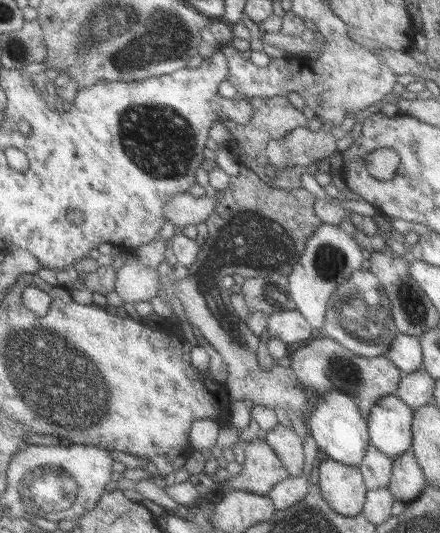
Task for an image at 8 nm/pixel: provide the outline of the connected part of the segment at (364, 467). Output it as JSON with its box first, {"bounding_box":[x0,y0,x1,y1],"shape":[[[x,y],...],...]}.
{"bounding_box":[357,446,392,490],"shape":[[[368,446],[362,461],[357,466],[366,490],[376,490],[388,484],[392,462],[392,459],[387,458],[384,454],[380,455],[380,452]]]}

